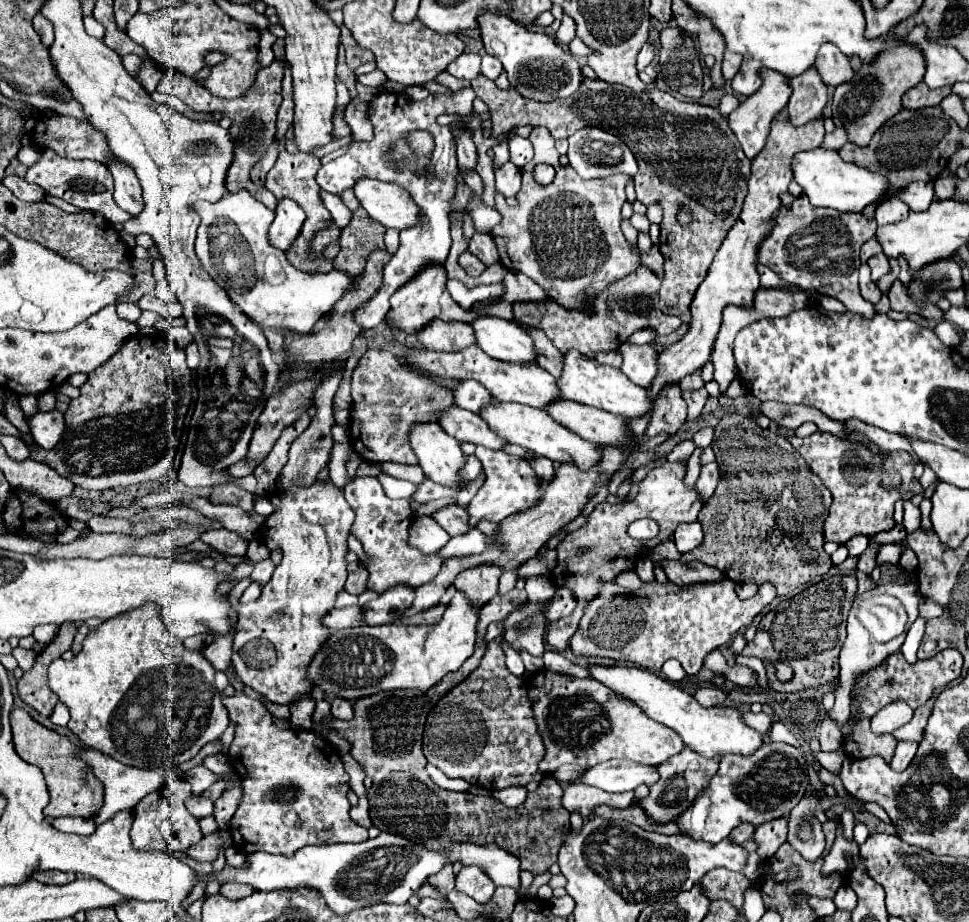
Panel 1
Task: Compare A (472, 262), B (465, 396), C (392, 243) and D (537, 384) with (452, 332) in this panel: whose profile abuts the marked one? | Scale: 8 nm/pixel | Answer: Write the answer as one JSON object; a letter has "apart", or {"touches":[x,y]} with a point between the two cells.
{"A":"apart","B":"apart","C":"apart","D":{"touches":[450,351]}}

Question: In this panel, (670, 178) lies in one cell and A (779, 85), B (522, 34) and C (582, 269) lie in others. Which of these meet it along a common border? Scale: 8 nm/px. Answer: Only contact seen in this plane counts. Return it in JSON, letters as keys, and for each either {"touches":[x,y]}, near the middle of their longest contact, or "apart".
{"A":{"touches":[737,140]},"B":{"touches":[542,101]},"C":{"touches":[547,130]}}

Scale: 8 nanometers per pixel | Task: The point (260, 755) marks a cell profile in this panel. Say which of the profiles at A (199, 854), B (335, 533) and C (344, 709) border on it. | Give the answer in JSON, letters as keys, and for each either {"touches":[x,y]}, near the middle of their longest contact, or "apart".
{"A":{"touches":[230,837]},"B":{"touches":[240,678]},"C":"apart"}

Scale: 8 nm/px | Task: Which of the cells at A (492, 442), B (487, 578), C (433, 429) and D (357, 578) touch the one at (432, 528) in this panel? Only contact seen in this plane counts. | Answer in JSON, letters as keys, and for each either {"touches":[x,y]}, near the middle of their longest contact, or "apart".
{"A":"apart","B":"apart","C":"apart","D":"apart"}

